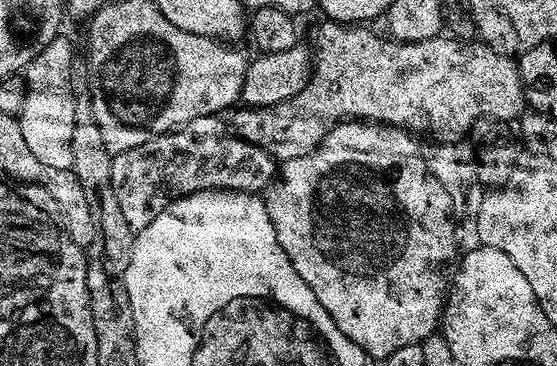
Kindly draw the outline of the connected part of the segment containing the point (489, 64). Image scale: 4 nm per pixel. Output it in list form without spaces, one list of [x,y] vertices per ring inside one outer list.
[[[325,21],[322,22],[322,24],[322,27],[317,27],[313,31],[313,43],[311,42],[312,50],[315,52],[313,73],[309,76],[307,85],[303,89],[299,89],[299,93],[295,93],[295,97],[291,97],[287,101],[283,101],[274,107],[240,109],[241,111],[234,110],[232,112],[232,115],[234,115],[233,119],[231,118],[231,126],[233,130],[236,131],[237,136],[240,137],[240,139],[247,140],[251,145],[259,145],[268,155],[273,156],[273,158],[278,161],[311,154],[312,151],[321,144],[325,134],[327,134],[338,121],[386,123],[389,127],[402,127],[403,130],[416,133],[418,136],[434,135],[434,140],[436,140],[437,143],[455,143],[464,140],[466,136],[472,132],[475,124],[481,119],[513,121],[526,110],[525,86],[521,84],[521,69],[518,60],[498,51],[495,47],[489,46],[489,44],[484,41],[476,41],[477,43],[460,43],[457,39],[445,39],[446,36],[444,34],[439,34],[436,35],[434,39],[419,41],[418,43],[398,43],[388,37],[382,37],[382,39],[380,39],[375,32],[368,31],[370,28],[365,25],[346,25],[332,21]]]

